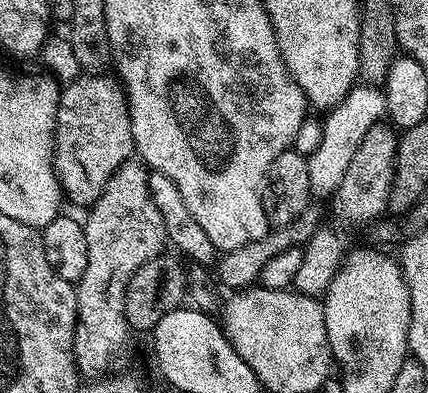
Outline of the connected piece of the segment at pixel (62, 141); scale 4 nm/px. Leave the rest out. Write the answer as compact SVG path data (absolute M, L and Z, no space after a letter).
M102 72L79 75L76 81L62 86L57 107L57 123L55 124L55 174L59 186L63 188L63 196L75 205L90 207L97 199L101 199L101 191L105 191L105 183L125 162L132 160L135 153L135 140L131 130L131 120L127 111L127 95L123 86L114 76L103 77Z

